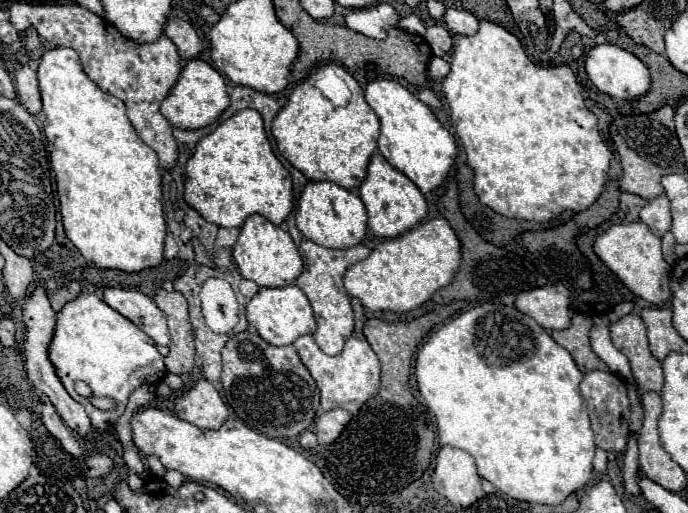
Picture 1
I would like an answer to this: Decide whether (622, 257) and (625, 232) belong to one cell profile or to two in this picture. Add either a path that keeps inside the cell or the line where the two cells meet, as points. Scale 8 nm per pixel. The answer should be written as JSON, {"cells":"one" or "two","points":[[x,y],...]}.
{"cells":"one","points":[[623,244]]}

